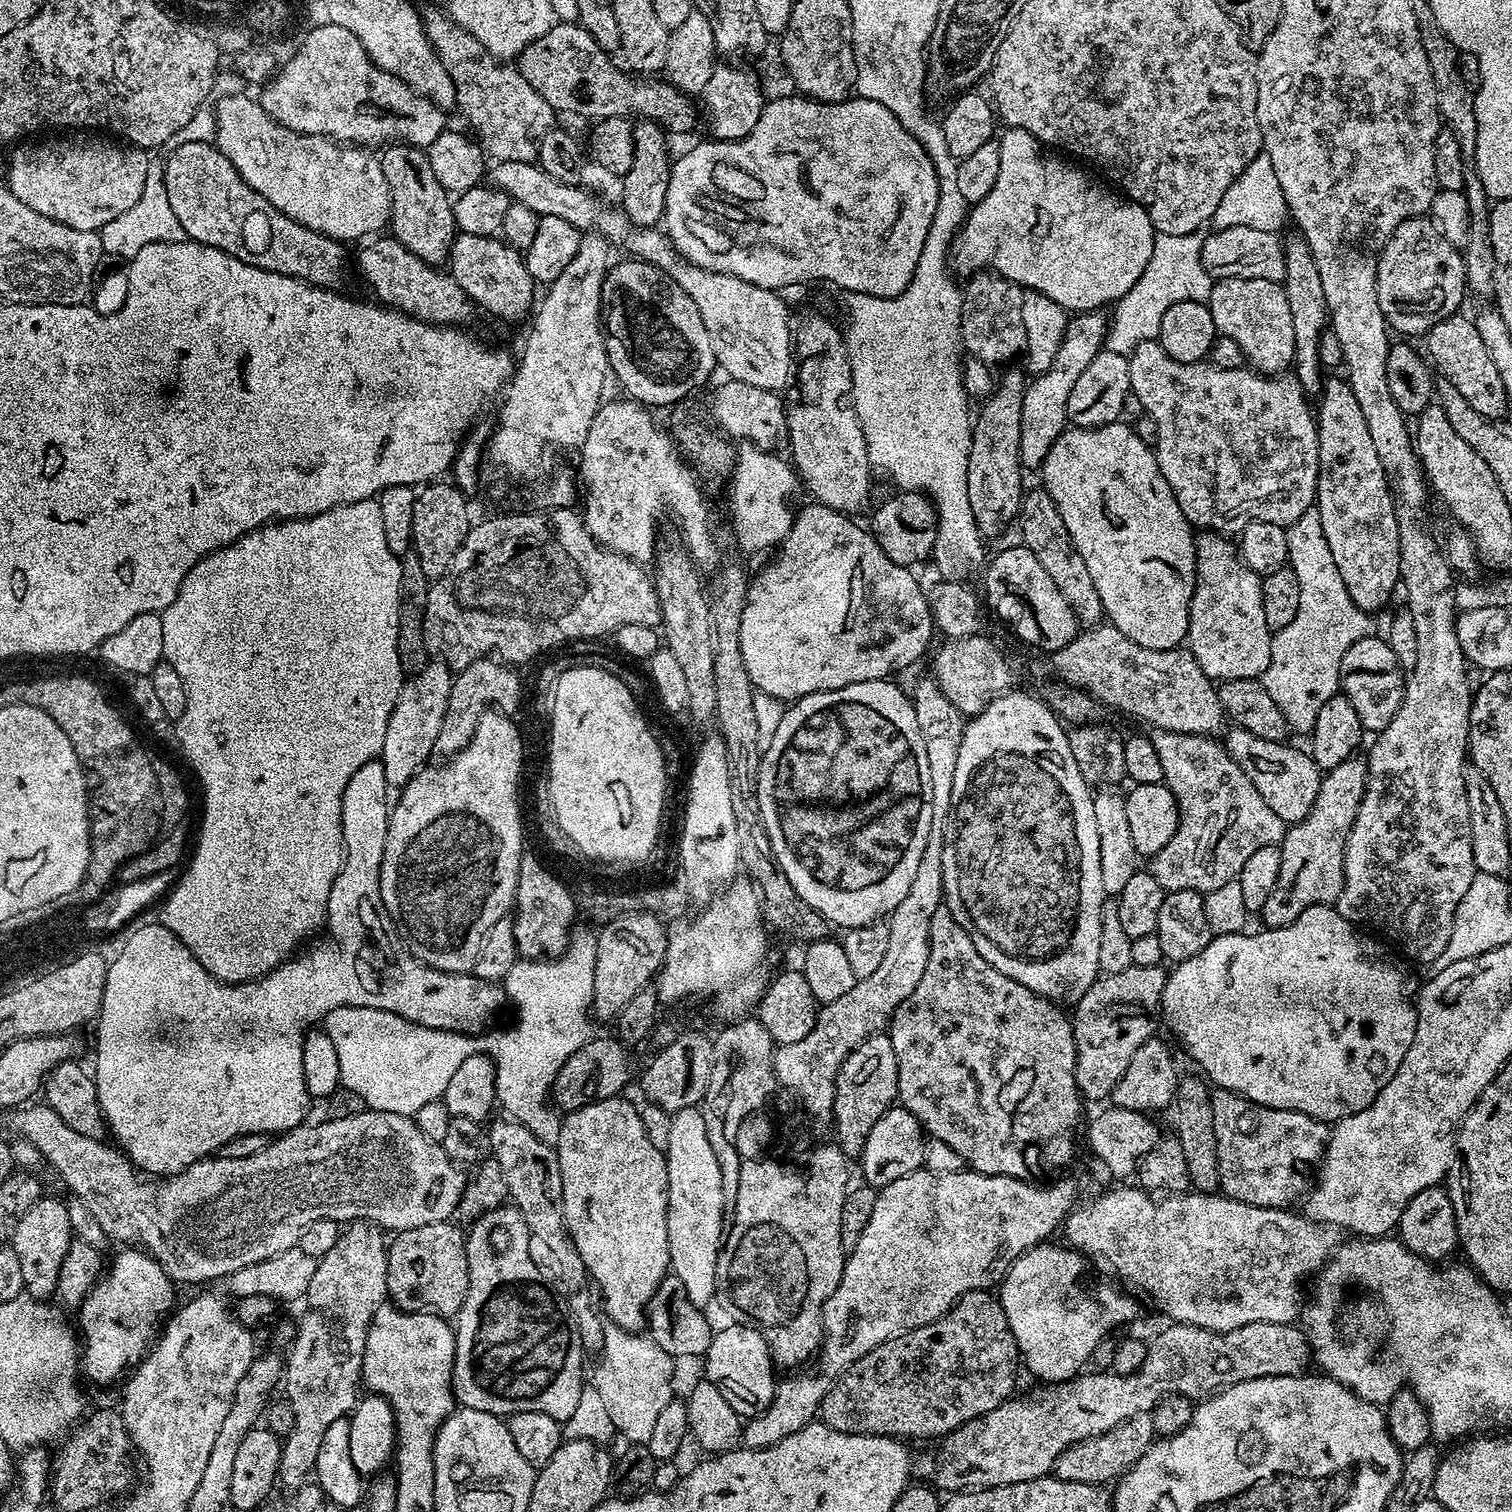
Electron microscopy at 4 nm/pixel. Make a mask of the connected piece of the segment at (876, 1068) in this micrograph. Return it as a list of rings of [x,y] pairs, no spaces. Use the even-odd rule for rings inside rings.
[[[877,1034],[866,1038],[866,1042],[862,1042],[862,1046],[858,1046],[852,1051],[842,1062],[842,1066],[838,1070],[838,1078],[836,1079],[836,1089],[834,1090],[834,1106],[832,1107],[832,1124],[836,1128],[835,1143],[839,1145],[844,1155],[849,1158],[859,1157],[862,1146],[866,1142],[866,1134],[870,1134],[874,1122],[878,1122],[878,1118],[882,1118],[882,1114],[886,1114],[886,1110],[893,1107],[898,1100],[898,1058],[894,1058],[894,1046],[890,1042],[890,1038],[886,1034]]]

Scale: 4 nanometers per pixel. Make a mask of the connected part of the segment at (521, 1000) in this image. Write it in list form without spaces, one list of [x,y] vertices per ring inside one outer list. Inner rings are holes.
[[[577,927],[571,933],[568,948],[558,958],[545,958],[542,960],[526,960],[517,959],[515,966],[510,970],[510,974],[506,974],[506,978],[502,982],[504,995],[509,1005],[516,1007],[516,1025],[508,1028],[505,1032],[485,1031],[483,1034],[465,1034],[462,1032],[447,1032],[446,1030],[438,1030],[437,1028],[427,1028],[421,1024],[415,1024],[409,1020],[399,1020],[394,1014],[389,1012],[374,1012],[371,1008],[339,1008],[325,1016],[322,1021],[323,1031],[327,1032],[330,1042],[334,1042],[334,1050],[338,1053],[338,1070],[340,1071],[340,1082],[343,1087],[354,1090],[354,1094],[358,1094],[358,1098],[364,1100],[365,1105],[374,1112],[389,1112],[390,1114],[402,1114],[403,1116],[415,1117],[418,1110],[422,1110],[422,1106],[426,1106],[426,1102],[434,1102],[443,1097],[446,1090],[446,1082],[450,1082],[450,1078],[454,1075],[454,1070],[458,1070],[458,1066],[462,1066],[462,1062],[466,1062],[466,1058],[470,1058],[474,1053],[487,1054],[492,1057],[496,1066],[496,1099],[502,1105],[509,1117],[515,1119],[517,1124],[526,1126],[526,1130],[530,1130],[530,1134],[534,1134],[534,1138],[538,1138],[544,1144],[555,1146],[558,1142],[558,1134],[560,1133],[561,1117],[558,1115],[557,1109],[550,1103],[550,1089],[554,1078],[558,1078],[558,1070],[562,1070],[562,1066],[566,1062],[566,1058],[570,1058],[570,1054],[574,1054],[584,1043],[593,1039],[592,1024],[594,1025],[592,1012],[592,995],[594,994],[594,962],[596,961],[596,937],[595,931],[591,932],[588,928]],[[520,1104],[532,1104],[529,1108],[524,1108],[520,1112]]]

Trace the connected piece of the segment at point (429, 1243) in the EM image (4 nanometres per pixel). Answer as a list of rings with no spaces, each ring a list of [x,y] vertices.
[[[452,1222],[414,1226],[414,1230],[395,1233],[387,1245],[388,1273],[386,1274],[386,1282],[391,1303],[404,1312],[433,1312],[435,1316],[455,1317],[466,1298],[466,1290],[470,1282],[465,1239],[465,1229],[463,1227],[461,1229],[455,1228]]]

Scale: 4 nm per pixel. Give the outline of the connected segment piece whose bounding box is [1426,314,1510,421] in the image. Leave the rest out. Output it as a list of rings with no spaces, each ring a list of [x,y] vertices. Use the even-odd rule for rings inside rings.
[[[1464,314],[1447,316],[1426,333],[1427,340],[1426,356],[1433,369],[1448,380],[1454,390],[1458,390],[1458,394],[1462,394],[1462,398],[1466,398],[1466,402],[1470,402],[1470,406],[1478,410],[1478,414],[1488,420],[1499,421],[1500,415],[1510,404],[1510,397],[1506,394],[1506,386],[1502,386],[1502,378],[1482,343],[1482,337],[1478,335],[1475,319],[1468,317],[1467,320]]]

